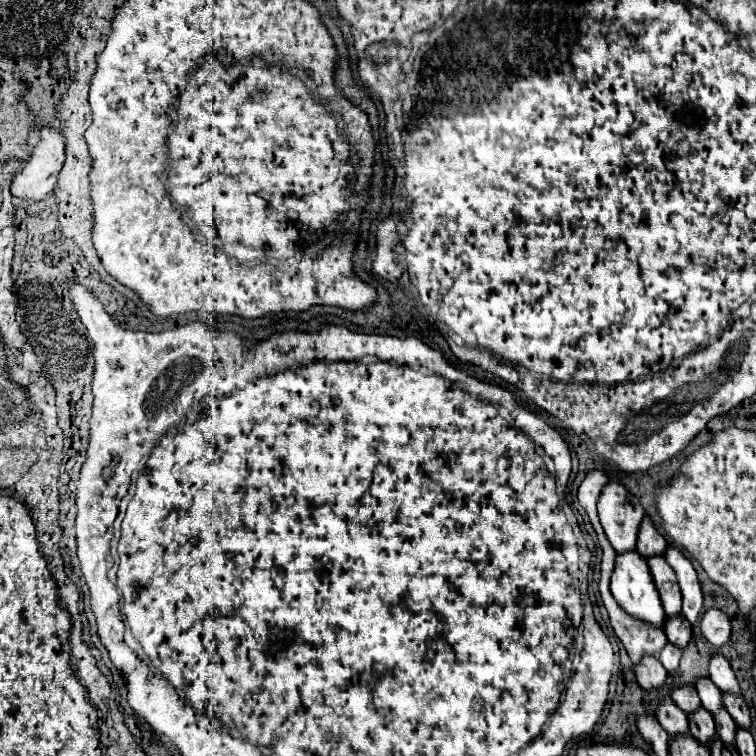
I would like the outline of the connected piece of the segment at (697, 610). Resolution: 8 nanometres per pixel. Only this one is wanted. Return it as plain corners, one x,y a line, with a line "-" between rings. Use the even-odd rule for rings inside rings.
668,546
666,550
666,562
674,568
676,576
678,576
678,584
680,584
680,590
682,590
682,600
684,600
684,606
682,606
682,616
694,624
700,614
702,614
702,590
700,590
700,582
698,582
698,576
696,576
696,570
692,566
692,562
674,546

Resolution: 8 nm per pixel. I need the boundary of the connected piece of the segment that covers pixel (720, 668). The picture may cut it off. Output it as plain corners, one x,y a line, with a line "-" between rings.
712,656
710,660
710,670
708,670
710,680
726,694
740,694
738,680
724,656

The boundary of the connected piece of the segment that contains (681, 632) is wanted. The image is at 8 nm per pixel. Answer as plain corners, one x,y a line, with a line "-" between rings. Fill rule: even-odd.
678,616
678,620
666,620
664,632
666,632
668,642
678,648
686,648
692,638
692,626
686,624
686,620
682,620
682,616

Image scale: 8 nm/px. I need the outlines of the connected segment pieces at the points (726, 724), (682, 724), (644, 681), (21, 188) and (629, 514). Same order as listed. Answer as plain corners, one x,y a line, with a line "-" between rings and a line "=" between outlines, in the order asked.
722,708
722,712
718,712
718,716
714,716
716,724
718,724
718,738
726,744
726,746
734,746
734,738
736,738
736,724
732,720
732,716
=
664,696
660,708
656,712
660,726
668,732
668,736
690,736
688,716
672,702
670,696
=
656,658
642,660
642,664
638,664
638,668
634,668
634,672
636,672
638,684
646,692
662,688
666,684
666,678
668,678
668,672
662,668
662,664
=
42,128
40,142
34,146
30,162
12,180
12,196
30,202
44,200
58,178
64,164
64,138
60,130
=
610,482
598,500
600,524
618,554
634,552
644,508
618,482

